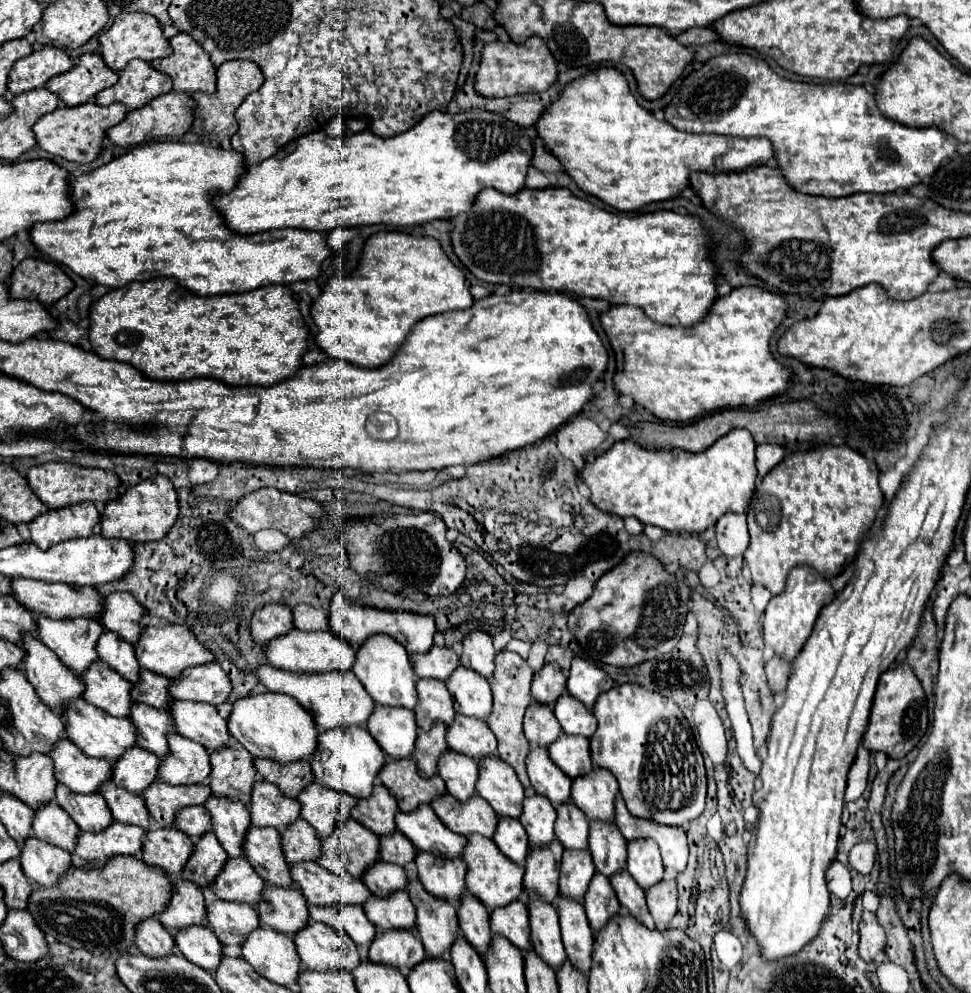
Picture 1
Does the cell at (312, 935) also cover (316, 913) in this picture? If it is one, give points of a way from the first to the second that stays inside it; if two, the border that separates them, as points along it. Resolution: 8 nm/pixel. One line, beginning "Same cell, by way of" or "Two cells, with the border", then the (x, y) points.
Two cells, with the border (311, 922), (320, 922), (336, 928), (336, 931), (346, 932), (362, 953)

